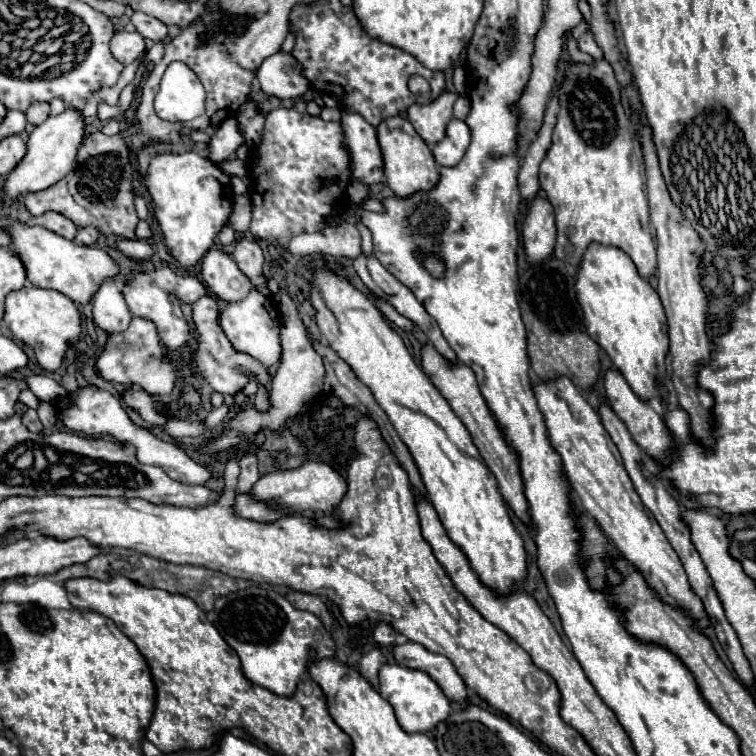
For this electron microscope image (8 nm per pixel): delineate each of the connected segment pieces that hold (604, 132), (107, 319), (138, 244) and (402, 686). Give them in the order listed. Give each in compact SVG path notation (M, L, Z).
M596 61L596 67L570 63L564 71L564 83L558 91L560 113L552 135L552 147L548 149L540 165L540 187L546 191L548 201L556 213L558 239L554 255L570 265L578 267L590 243L612 245L628 253L642 279L650 279L658 269L657 250L651 231L648 199L644 193L644 179L638 163L638 149L630 135L630 121L626 119L620 103L620 85L614 69L608 61Z
M114 281L102 283L92 299L94 323L104 329L108 335L116 335L128 329L132 321L132 313L124 301L122 291Z
M120 239L116 243L116 249L126 255L128 259L134 259L134 261L142 261L142 259L150 259L154 255L150 243L146 241L138 241L138 239Z
M386 663L380 669L380 695L394 707L398 723L404 731L414 733L414 731L432 731L436 723L446 719L450 713L450 701L444 695L444 691L430 679L428 673L418 671L418 669L408 669L398 663Z

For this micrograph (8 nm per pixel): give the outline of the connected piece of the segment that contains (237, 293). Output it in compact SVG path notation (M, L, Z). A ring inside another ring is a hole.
M210 249L204 255L202 279L206 289L222 301L242 301L252 289L252 283L238 269L234 259L220 249Z

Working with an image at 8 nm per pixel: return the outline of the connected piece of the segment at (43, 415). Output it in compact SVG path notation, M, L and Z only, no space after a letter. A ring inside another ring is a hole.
M40 401L37 414L44 428L53 427L59 420L57 409L52 404L43 401Z

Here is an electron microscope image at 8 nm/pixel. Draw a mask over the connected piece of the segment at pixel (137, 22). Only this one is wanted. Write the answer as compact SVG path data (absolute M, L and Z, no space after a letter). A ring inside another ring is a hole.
M138 11L132 15L130 21L132 21L132 25L136 27L136 31L138 31L144 39L150 39L150 41L154 41L154 43L158 43L158 41L170 41L168 27L166 27L162 21L154 19L154 17L146 15L146 13L138 13Z

